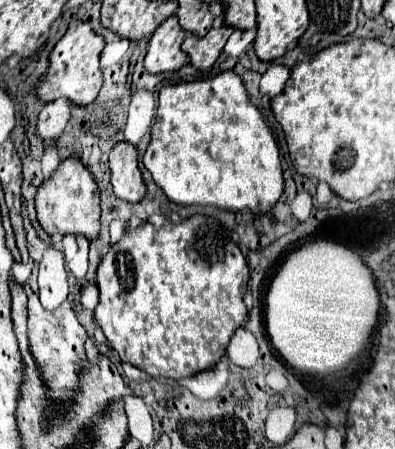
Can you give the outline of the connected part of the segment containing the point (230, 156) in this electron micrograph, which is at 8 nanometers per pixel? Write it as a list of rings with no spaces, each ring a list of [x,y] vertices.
[[[223,71],[213,79],[167,85],[159,91],[159,107],[151,125],[151,141],[143,165],[165,195],[181,205],[213,205],[227,211],[269,211],[283,193],[283,171],[277,143],[259,109],[249,101],[245,85],[235,71]]]

